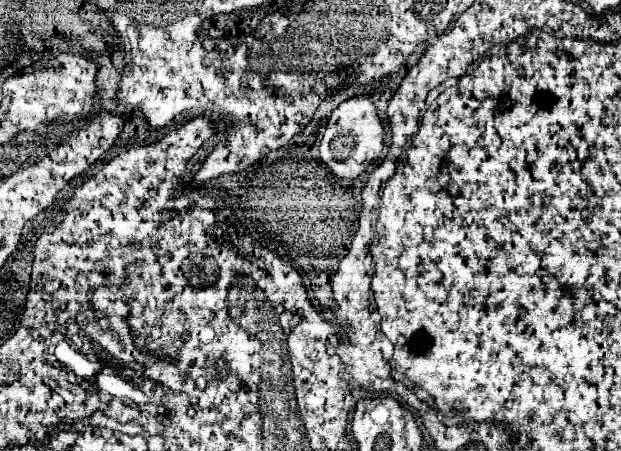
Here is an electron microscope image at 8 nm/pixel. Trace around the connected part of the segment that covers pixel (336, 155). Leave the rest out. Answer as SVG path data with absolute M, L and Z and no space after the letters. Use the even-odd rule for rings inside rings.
M352 97L344 103L340 103L326 125L322 143L320 143L320 157L324 165L340 179L356 179L366 171L366 167L382 157L384 149L384 129L382 121L374 109L374 105L366 97ZM362 119L362 121L360 121ZM352 137L358 137L352 139ZM344 149L344 151L342 151Z

